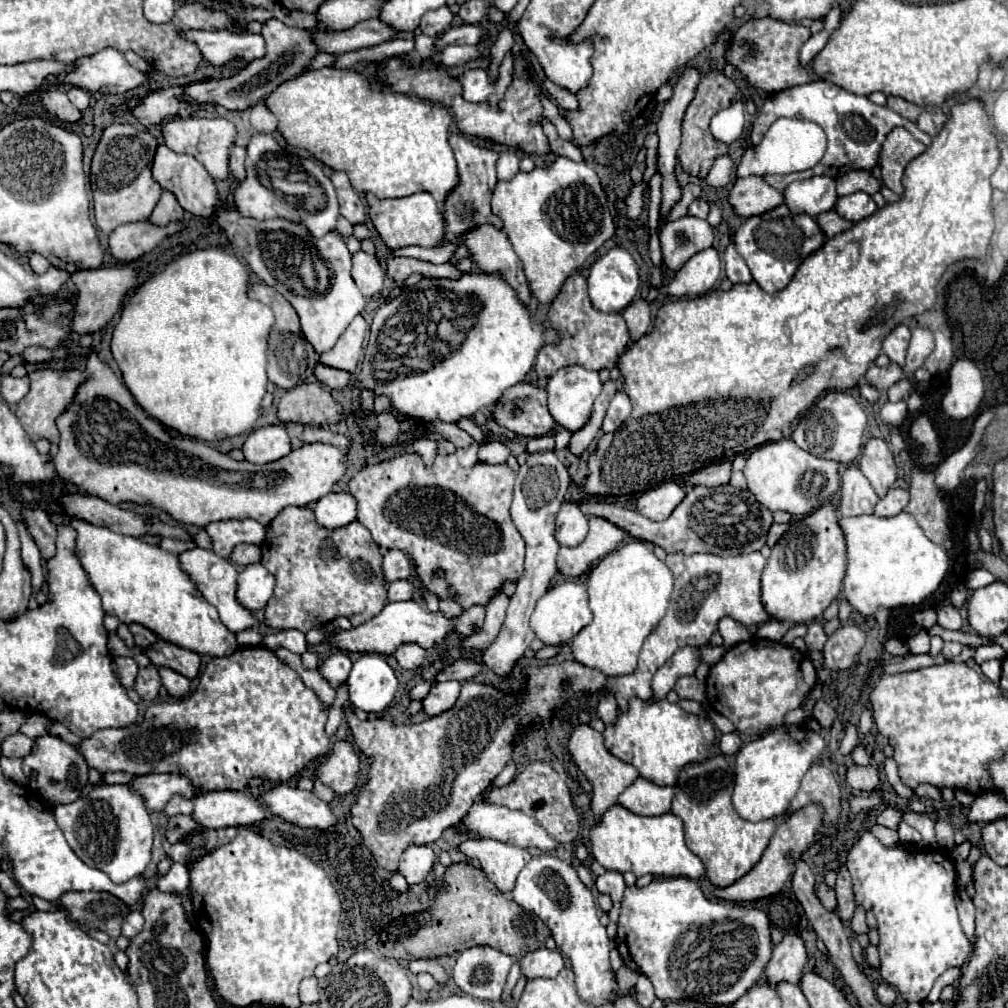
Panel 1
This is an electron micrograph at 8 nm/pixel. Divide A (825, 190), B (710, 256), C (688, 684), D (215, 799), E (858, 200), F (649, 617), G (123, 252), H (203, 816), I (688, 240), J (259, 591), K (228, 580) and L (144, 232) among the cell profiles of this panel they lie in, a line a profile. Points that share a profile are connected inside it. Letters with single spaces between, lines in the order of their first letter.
A
B
C
D H
E
F
G L
I
J
K

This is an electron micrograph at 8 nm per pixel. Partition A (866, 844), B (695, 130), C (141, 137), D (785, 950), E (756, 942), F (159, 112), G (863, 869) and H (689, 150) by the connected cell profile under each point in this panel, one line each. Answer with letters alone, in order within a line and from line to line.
A G
B H
C
D
E
F

